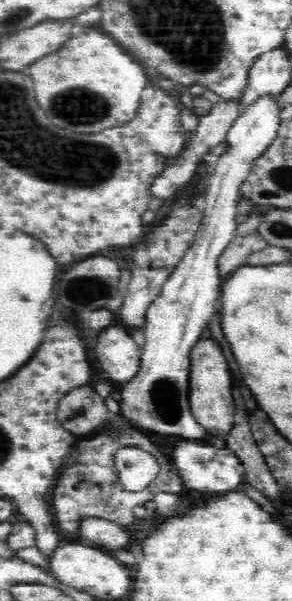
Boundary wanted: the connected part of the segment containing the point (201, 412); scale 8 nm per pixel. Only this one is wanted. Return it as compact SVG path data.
M212 337L198 340L190 351L190 409L196 421L214 438L223 440L228 431L235 426L234 387L226 355Z

